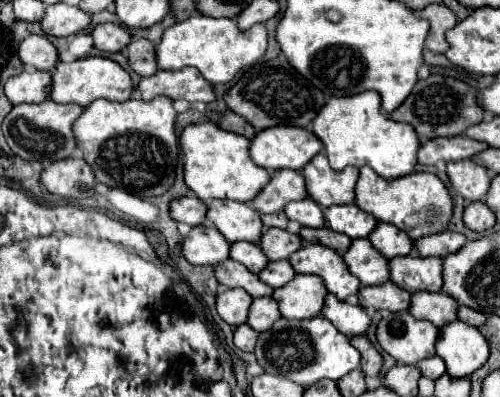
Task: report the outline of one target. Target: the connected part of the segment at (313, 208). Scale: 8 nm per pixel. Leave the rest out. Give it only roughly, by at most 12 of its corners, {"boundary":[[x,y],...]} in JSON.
{"boundary":[[310,197],[284,213],[304,227],[324,227],[322,207]]}

